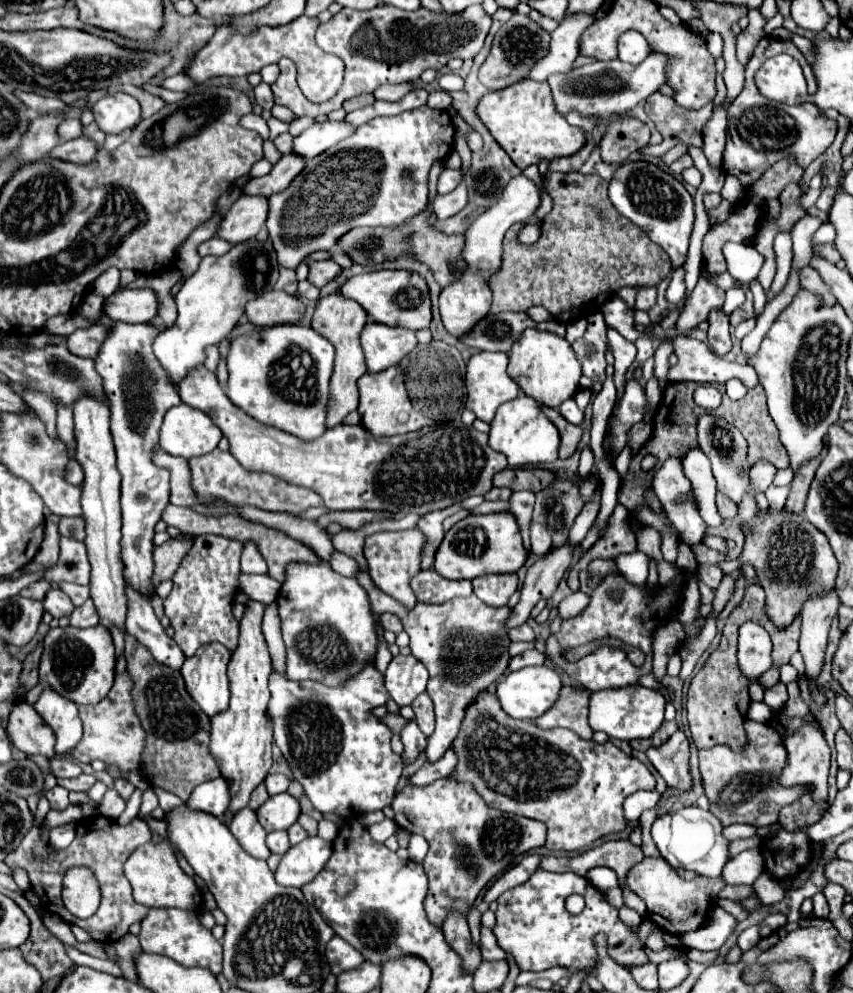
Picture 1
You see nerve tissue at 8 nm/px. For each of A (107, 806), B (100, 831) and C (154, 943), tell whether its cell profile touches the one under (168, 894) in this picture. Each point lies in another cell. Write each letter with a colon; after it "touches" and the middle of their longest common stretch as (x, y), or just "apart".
A: apart
B: touches (127, 878)
C: touches (174, 907)

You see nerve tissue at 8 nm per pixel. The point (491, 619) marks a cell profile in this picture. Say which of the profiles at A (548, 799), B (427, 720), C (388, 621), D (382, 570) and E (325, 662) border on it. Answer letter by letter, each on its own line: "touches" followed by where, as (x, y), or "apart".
A: touches (466, 715)
B: touches (434, 713)
C: touches (396, 614)
D: touches (390, 595)
E: touches (367, 598)

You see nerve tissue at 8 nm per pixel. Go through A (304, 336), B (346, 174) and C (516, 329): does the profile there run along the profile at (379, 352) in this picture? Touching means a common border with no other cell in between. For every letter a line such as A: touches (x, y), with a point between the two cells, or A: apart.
A: apart
B: apart
C: apart

